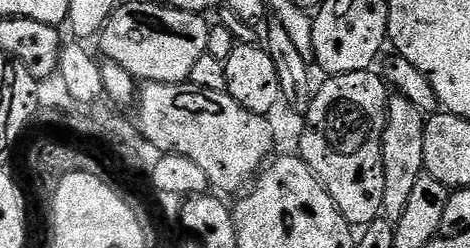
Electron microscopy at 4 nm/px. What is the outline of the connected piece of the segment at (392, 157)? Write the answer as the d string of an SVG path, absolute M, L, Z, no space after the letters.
M400 95L390 96L385 109L385 130L381 136L381 198L384 216L394 223L403 215L403 207L407 207L411 190L425 173L423 143L426 120L426 114L415 107L411 99Z

